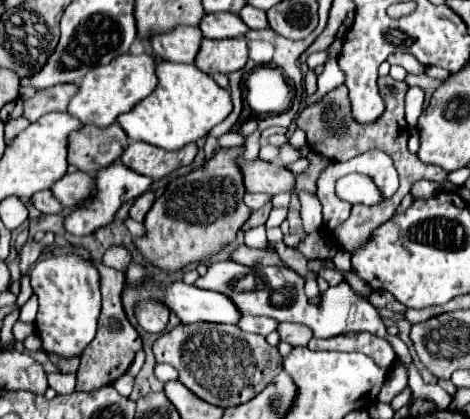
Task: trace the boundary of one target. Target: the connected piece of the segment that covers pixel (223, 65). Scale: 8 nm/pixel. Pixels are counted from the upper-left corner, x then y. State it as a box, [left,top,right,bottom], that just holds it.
[194,37,248,73]

